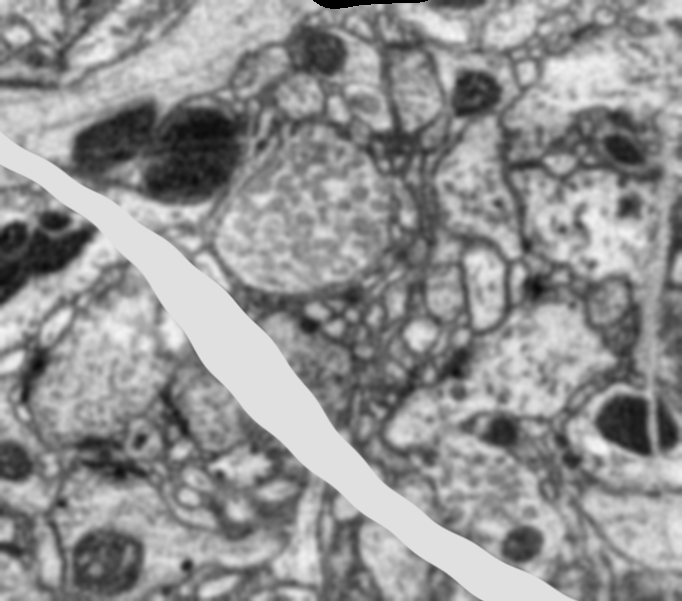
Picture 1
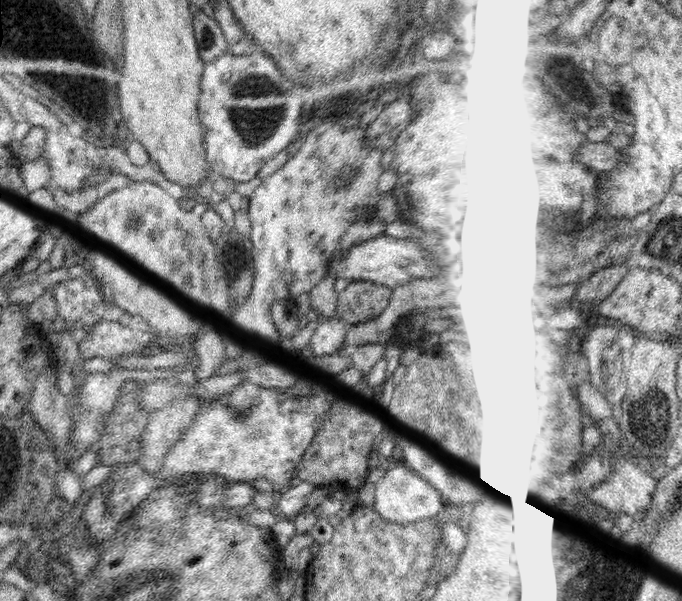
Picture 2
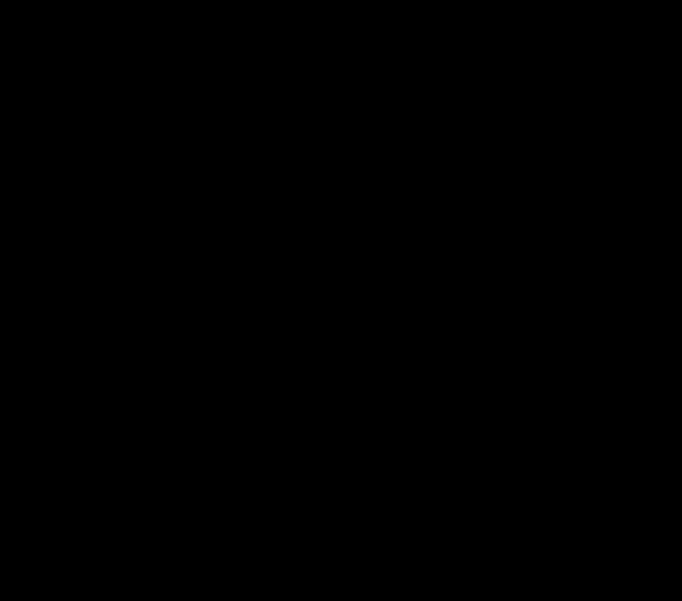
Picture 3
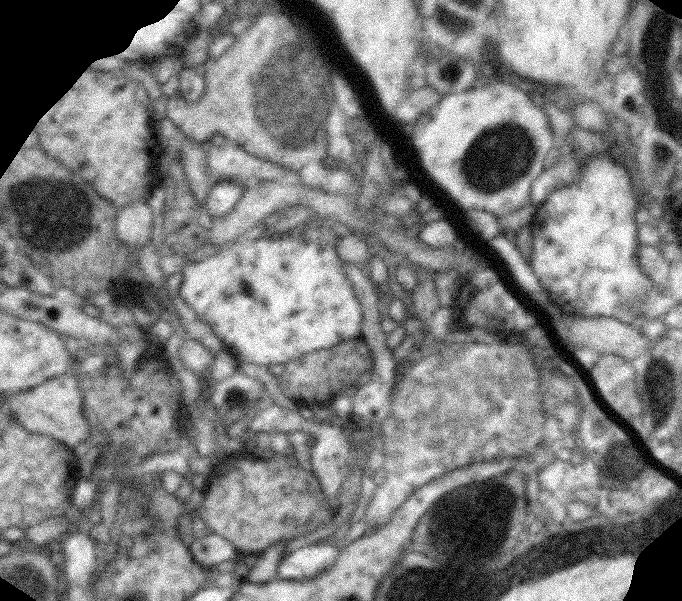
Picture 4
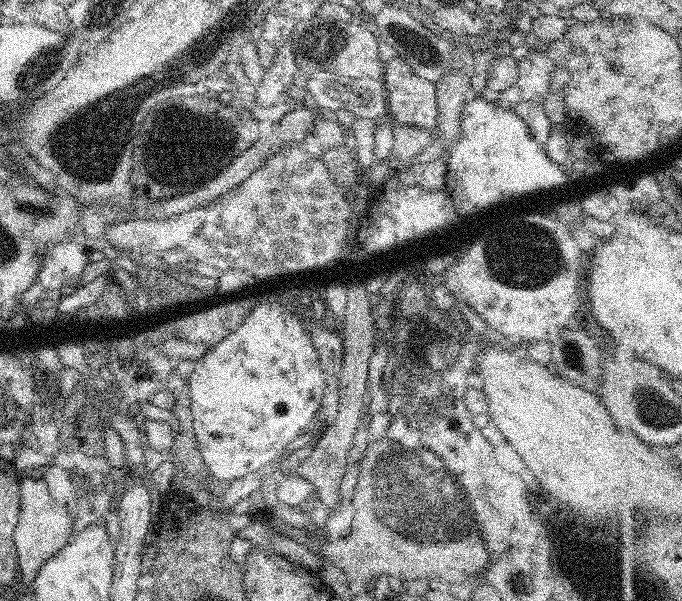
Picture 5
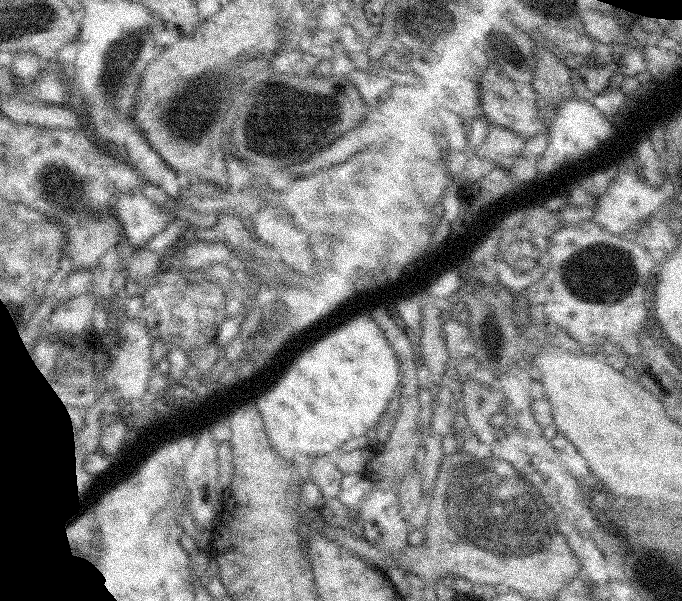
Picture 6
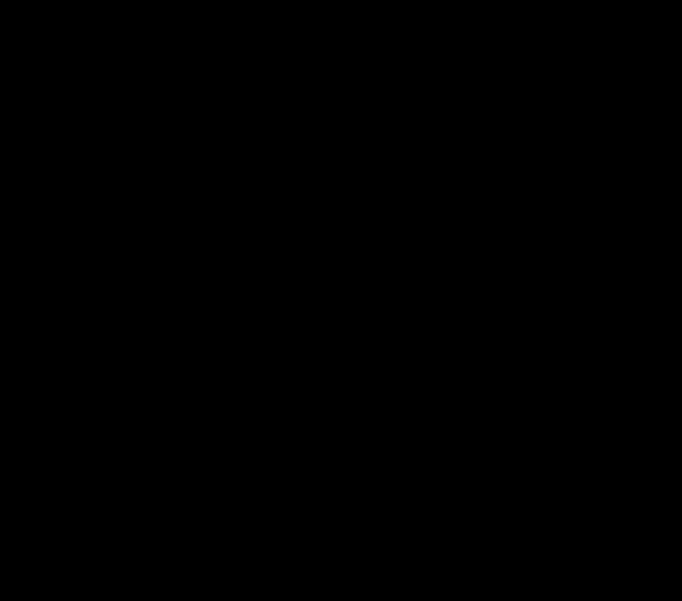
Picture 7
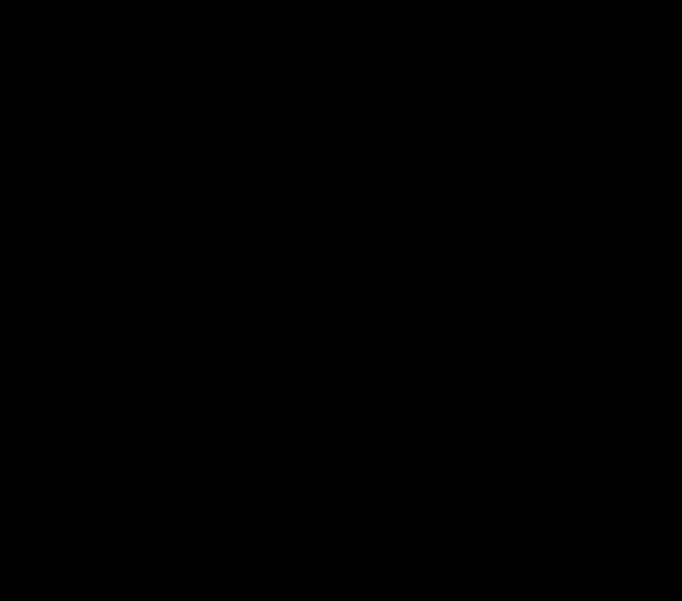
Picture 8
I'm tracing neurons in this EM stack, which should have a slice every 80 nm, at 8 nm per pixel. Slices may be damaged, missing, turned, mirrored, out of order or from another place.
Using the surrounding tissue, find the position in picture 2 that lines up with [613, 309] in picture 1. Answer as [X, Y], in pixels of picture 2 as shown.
[375, 120]

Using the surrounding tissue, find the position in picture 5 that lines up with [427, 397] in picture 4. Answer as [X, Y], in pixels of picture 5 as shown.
[270, 254]

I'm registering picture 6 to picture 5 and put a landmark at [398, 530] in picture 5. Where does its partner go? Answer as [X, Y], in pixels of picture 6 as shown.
[472, 535]

